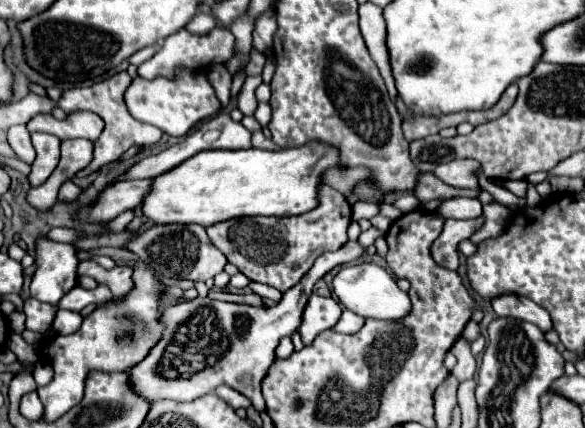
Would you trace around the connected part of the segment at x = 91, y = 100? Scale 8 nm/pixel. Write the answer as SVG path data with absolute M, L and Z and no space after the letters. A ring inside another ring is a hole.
M119 72L99 84L93 84L89 88L71 88L71 90L65 90L57 102L57 106L69 114L69 112L75 112L75 110L91 110L95 114L99 114L105 122L105 128L99 136L99 140L95 140L95 152L93 152L93 162L81 170L77 176L85 176L93 170L99 170L103 164L109 164L117 158L121 158L133 144L139 144L139 146L147 146L147 144L155 144L163 132L157 128L157 126L151 126L151 124L143 124L139 120L135 120L129 112L127 112L127 106L123 102L123 90L131 84L131 76L127 72Z

